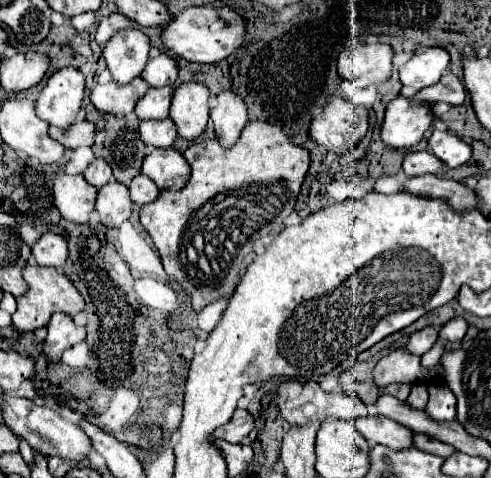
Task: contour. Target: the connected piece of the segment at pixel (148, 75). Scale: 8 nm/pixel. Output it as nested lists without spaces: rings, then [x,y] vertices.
[[[161,53],[159,57],[155,57],[147,63],[141,77],[149,83],[149,87],[173,85],[173,81],[177,79],[177,61],[171,55]]]

